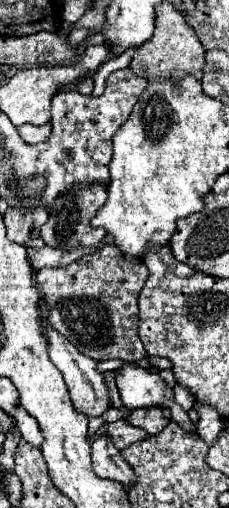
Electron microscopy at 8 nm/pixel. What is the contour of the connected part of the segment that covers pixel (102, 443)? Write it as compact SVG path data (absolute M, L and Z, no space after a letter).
M102 434L92 442L92 468L96 476L122 484L126 492L130 490L132 482L136 482L132 468L120 456L120 450L114 446L112 438L106 434Z

